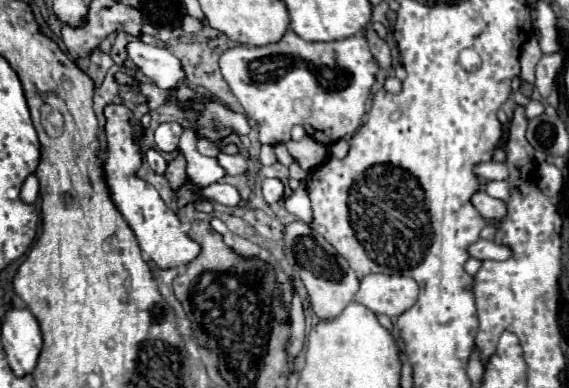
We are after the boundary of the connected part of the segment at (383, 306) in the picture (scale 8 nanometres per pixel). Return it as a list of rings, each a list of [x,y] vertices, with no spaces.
[[[376,273],[366,275],[360,281],[360,289],[354,301],[368,307],[374,313],[398,317],[416,303],[416,297],[418,285],[410,277]]]

